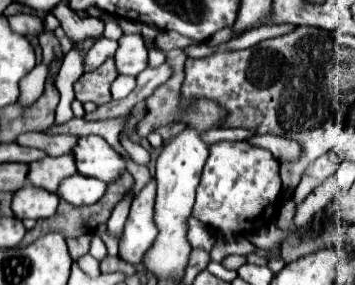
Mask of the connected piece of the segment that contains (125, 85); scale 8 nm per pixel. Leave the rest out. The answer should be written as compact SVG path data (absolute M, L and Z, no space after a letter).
M118 75L116 81L112 83L112 99L124 99L124 97L128 97L134 89L136 89L136 79L134 79L134 77Z

